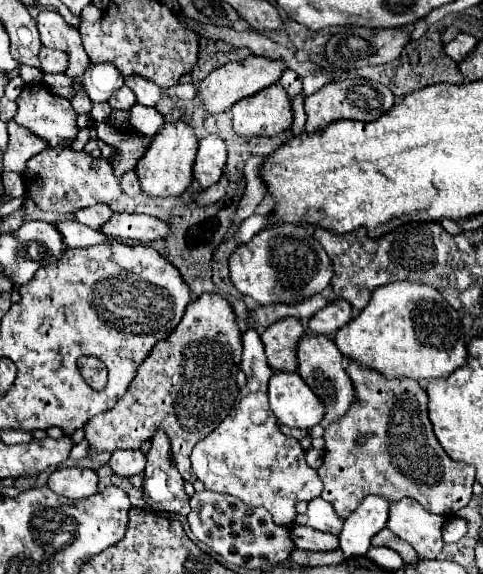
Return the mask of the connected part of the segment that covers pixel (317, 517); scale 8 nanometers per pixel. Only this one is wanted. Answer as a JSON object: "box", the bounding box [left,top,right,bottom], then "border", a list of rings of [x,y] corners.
{"box":[295,497,343,535],"border":[[[315,497],[313,501],[309,501],[309,509],[305,515],[297,515],[295,519],[299,525],[307,525],[331,535],[339,535],[341,527],[343,527],[343,519],[339,519],[335,515],[335,509],[331,503],[327,503],[321,497]]]}

